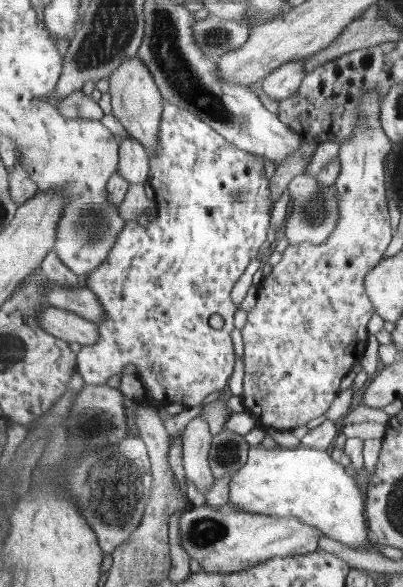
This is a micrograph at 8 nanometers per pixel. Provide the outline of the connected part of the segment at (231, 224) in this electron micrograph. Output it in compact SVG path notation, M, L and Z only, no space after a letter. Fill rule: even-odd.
M165 102L163 119L160 126L160 141L158 149L151 154L151 175L149 183L156 195L155 205L158 209L157 217L149 218L149 223L140 225L138 220L126 222L122 233L112 247L108 259L100 267L88 273L84 283L98 297L107 311L107 319L101 322L101 341L94 346L84 346L77 355L79 370L78 373L85 381L85 384L105 384L112 376L122 372L122 369L132 363L136 367L136 374L141 378L146 387L147 397L151 399L154 407L166 404L184 404L188 408L203 406L211 398L214 398L224 387L229 386L230 379L235 373L237 356L234 355L234 343L232 343L232 331L234 331L234 313L238 311L239 305L232 301L232 289L238 283L238 279L244 275L248 265L261 256L268 249L268 231L272 221L272 190L270 189L271 178L268 179L264 171L264 157L240 149L239 146L228 141L221 133L218 133L212 126L200 120L194 113L182 109L178 105ZM212 315L220 315L224 320L221 329L214 329L210 325Z

